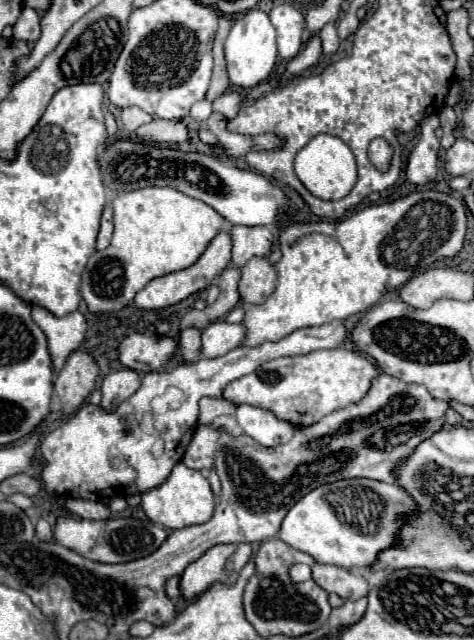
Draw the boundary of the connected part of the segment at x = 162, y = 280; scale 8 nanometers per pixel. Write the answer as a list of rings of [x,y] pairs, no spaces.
[[[220,231],[212,243],[206,247],[204,255],[192,265],[192,267],[186,267],[182,271],[174,271],[174,273],[168,273],[168,275],[162,275],[162,277],[156,277],[152,279],[136,297],[134,297],[134,305],[138,309],[144,309],[144,311],[152,311],[152,309],[164,309],[164,307],[170,307],[170,305],[176,305],[180,301],[184,301],[186,297],[190,297],[192,293],[196,291],[202,291],[206,287],[210,287],[210,283],[214,281],[216,275],[220,275],[228,265],[230,265],[230,251],[232,251],[232,241],[230,241],[230,235],[226,231]]]

